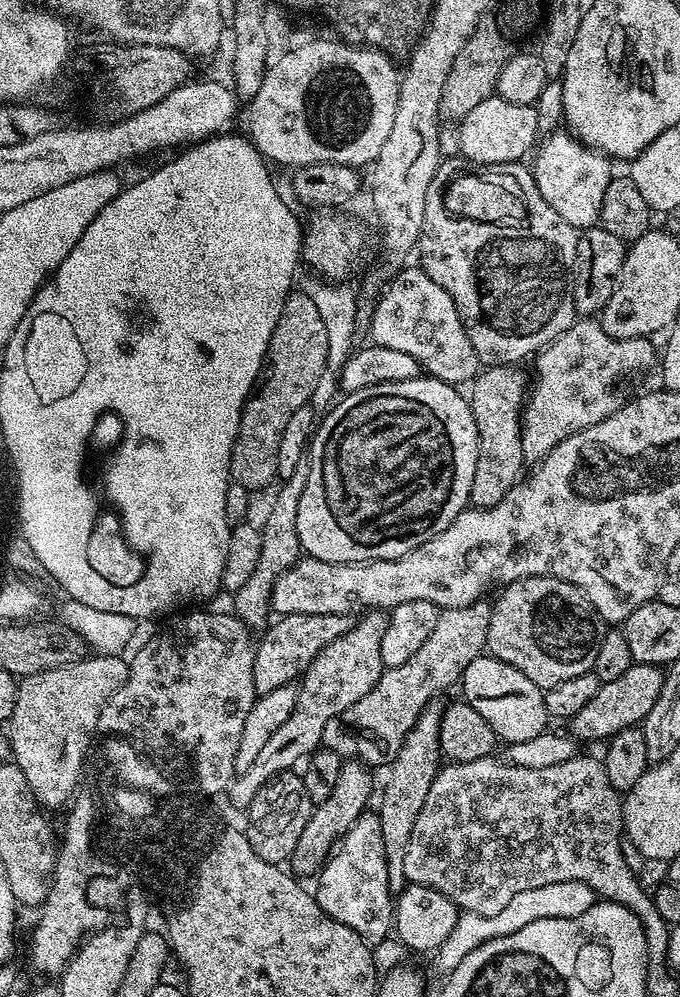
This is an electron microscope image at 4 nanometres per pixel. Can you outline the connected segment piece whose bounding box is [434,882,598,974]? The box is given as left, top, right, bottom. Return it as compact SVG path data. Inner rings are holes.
M554 882L554 886L538 886L538 890L525 890L518 894L498 914L474 914L461 911L454 922L454 930L450 930L450 938L442 942L442 946L436 949L434 959L436 968L441 974L453 972L453 970L482 942L490 942L499 936L514 934L514 930L522 930L522 926L530 926L530 922L538 922L538 918L572 918L578 914L586 914L592 904L597 903L598 897L590 886L582 882Z

